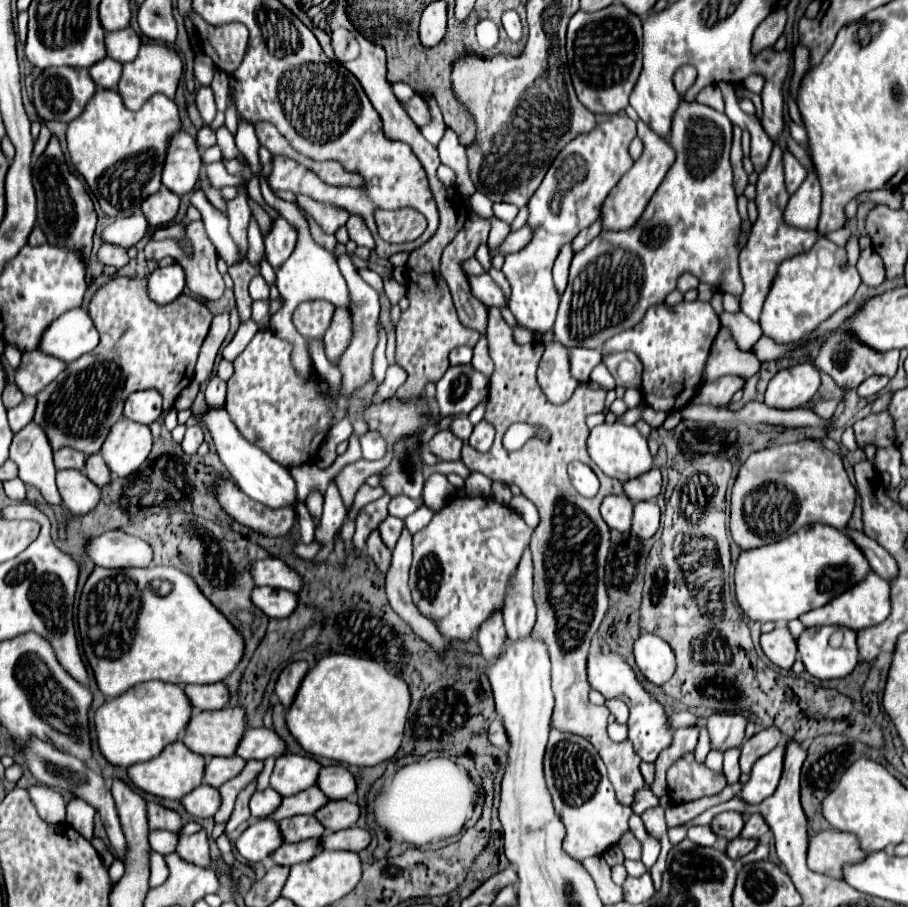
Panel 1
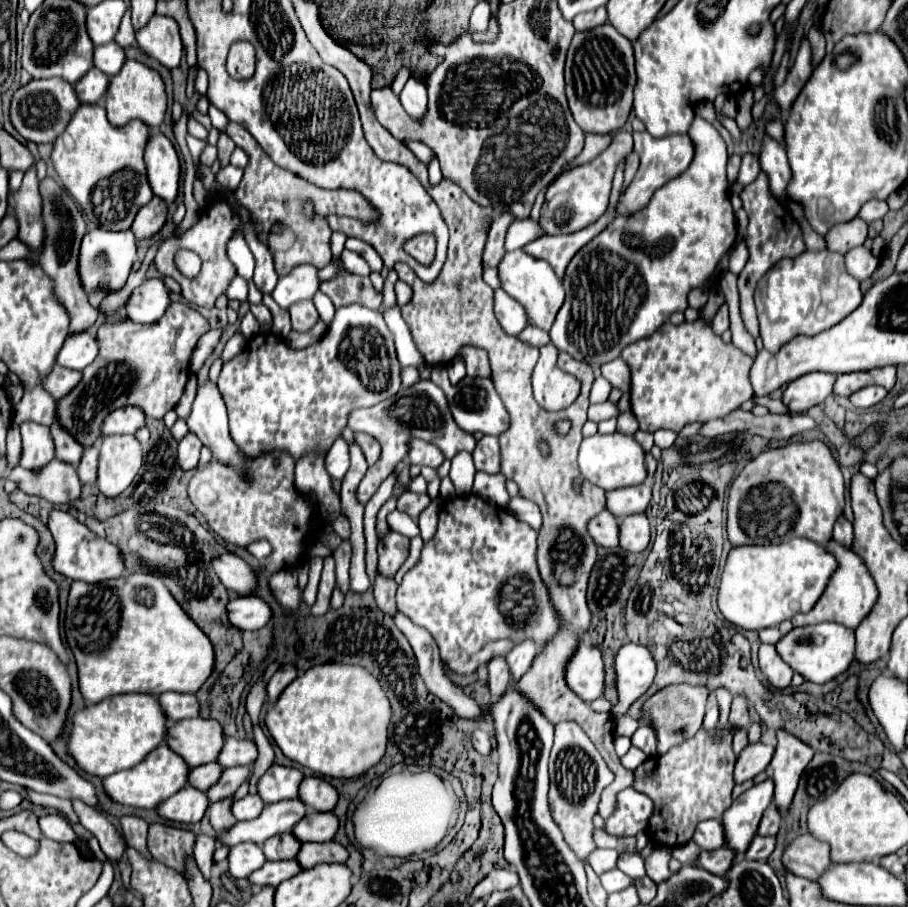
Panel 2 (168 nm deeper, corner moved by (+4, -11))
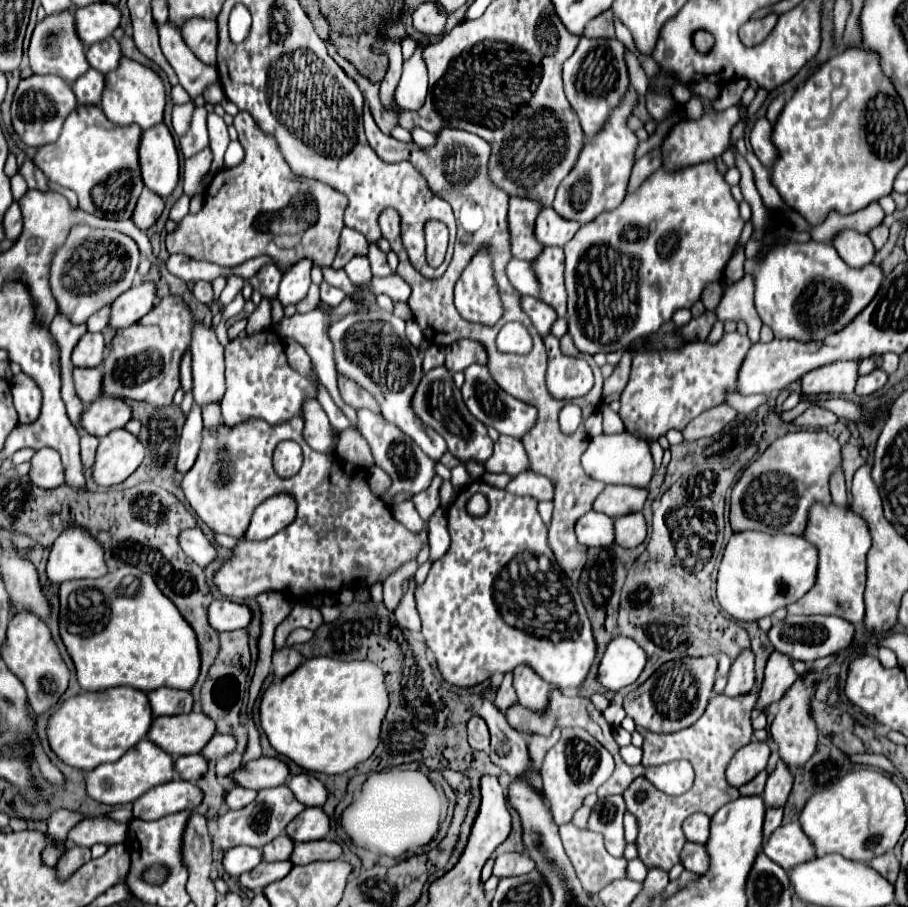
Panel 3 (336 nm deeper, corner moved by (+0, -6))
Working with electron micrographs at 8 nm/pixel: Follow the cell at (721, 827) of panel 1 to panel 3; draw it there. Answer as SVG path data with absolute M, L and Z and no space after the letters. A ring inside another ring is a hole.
M704 813L690 815L684 821L684 835L688 841L704 845L708 841L708 835L710 835L710 817Z

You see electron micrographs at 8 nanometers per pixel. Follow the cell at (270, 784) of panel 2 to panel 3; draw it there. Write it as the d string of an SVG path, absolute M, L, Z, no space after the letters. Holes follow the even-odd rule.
M260 757L260 759L248 761L246 765L238 767L228 777L240 787L260 791L260 789L284 785L288 777L288 767L284 761L276 757Z

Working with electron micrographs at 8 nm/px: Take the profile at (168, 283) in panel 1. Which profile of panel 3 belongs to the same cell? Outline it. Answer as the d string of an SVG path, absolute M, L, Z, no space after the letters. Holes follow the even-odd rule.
M150 281L128 289L110 305L108 325L118 331L140 321L156 303L156 285Z

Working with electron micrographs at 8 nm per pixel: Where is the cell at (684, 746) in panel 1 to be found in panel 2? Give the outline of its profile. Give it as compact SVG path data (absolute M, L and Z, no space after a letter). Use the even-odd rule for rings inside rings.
M690 684L666 686L664 690L654 694L652 698L648 698L648 702L644 704L644 718L652 720L652 724L656 726L656 732L658 732L658 754L660 756L664 756L664 752L668 752L672 746L682 744L688 736L694 736L700 730L702 718L704 718L706 698L708 698L708 690L706 688L690 686Z

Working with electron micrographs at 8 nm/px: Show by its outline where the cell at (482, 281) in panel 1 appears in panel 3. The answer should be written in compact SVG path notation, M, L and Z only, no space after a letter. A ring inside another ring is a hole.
M528 295L522 297L522 307L524 307L524 311L530 315L530 319L532 319L532 323L536 325L538 333L540 333L542 337L546 337L546 335L550 333L554 321L558 319L556 311L554 311L552 307L548 307L548 303L544 303L544 301L540 301L540 299L534 299L534 297L528 297Z

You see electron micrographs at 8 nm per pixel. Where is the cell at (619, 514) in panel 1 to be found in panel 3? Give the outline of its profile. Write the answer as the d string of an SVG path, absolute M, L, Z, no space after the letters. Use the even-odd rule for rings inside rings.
M588 511L576 521L576 539L584 547L608 547L614 543L614 521L598 511Z

